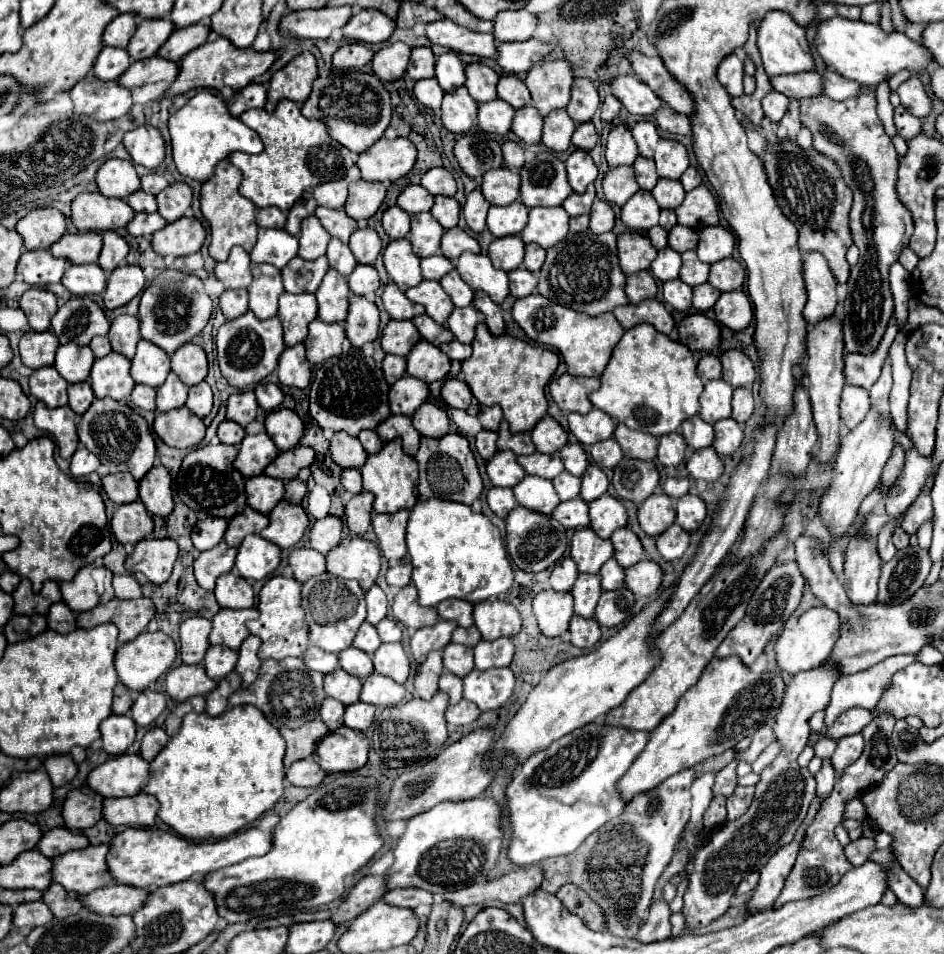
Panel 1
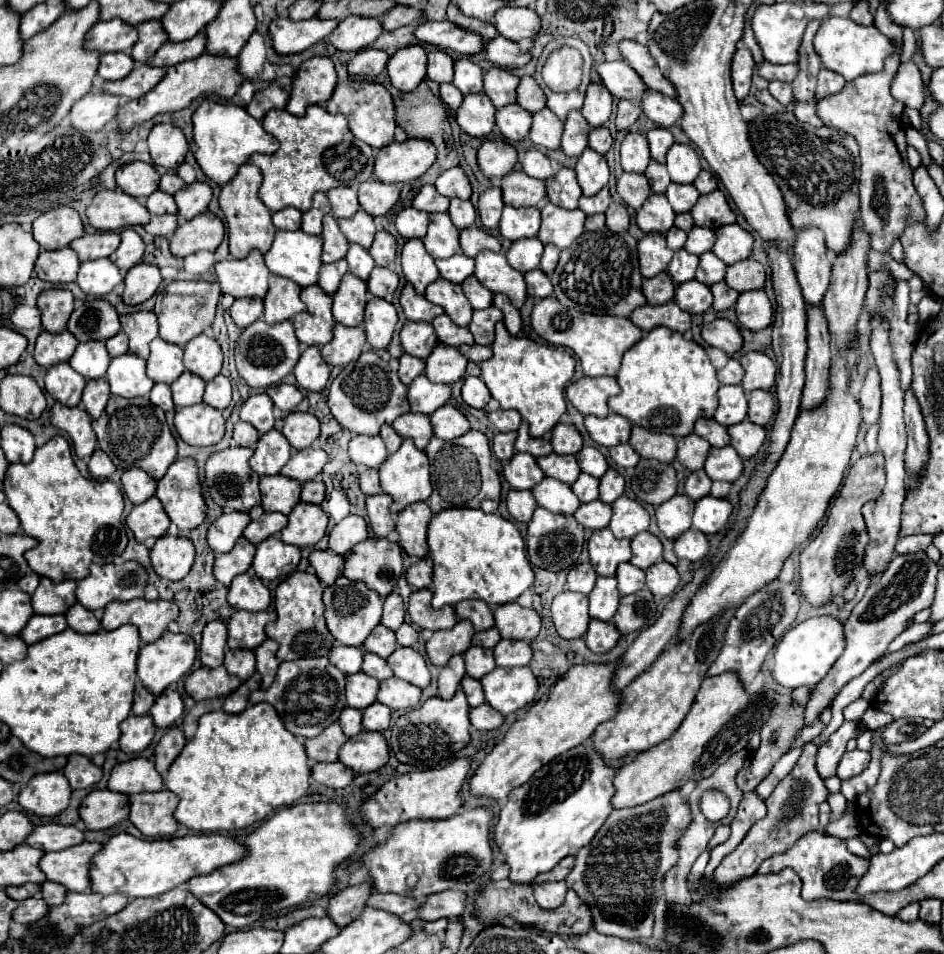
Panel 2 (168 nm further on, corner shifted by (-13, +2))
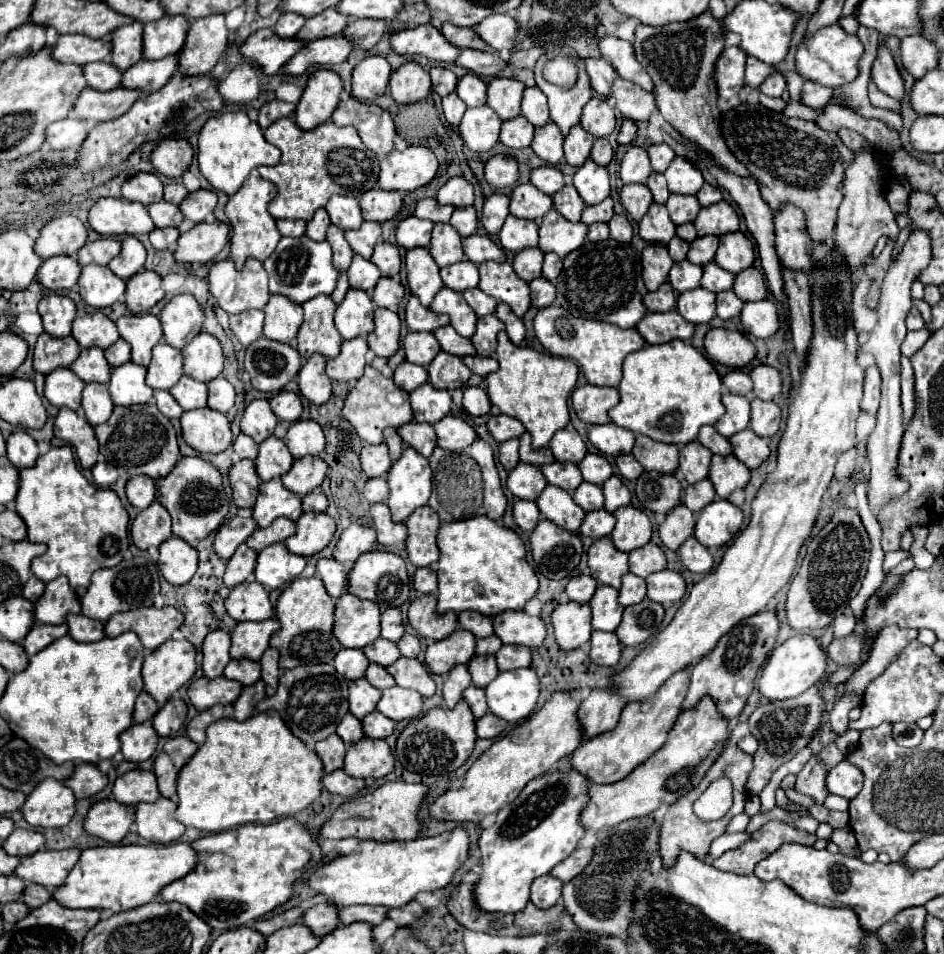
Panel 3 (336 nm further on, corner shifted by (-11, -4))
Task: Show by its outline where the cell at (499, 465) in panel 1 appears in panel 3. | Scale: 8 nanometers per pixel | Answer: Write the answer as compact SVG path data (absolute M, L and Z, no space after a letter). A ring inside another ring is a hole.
M520 461L520 465L516 465L516 469L512 469L512 473L508 475L506 485L512 491L512 495L516 495L518 499L536 501L538 495L548 485L548 481L542 475L540 467L534 467L534 465Z

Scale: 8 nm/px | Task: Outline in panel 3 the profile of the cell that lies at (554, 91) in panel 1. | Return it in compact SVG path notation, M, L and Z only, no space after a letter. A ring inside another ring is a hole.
M570 49L570 57L578 63L578 83L570 91L564 91L560 87L550 85L550 83L544 81L544 77L542 77L544 57L538 59L536 69L534 69L534 73L536 73L536 85L548 97L550 119L560 127L562 135L568 135L570 127L576 125L576 123L580 123L582 107L588 103L588 99L592 99L592 89L590 89L590 83L588 83L588 73L584 69L584 59L576 53L576 49Z

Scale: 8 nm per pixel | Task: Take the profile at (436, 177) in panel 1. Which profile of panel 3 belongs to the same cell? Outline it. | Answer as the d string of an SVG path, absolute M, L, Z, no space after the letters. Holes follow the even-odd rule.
M452 177L438 189L436 199L440 205L470 207L474 203L474 189L464 177Z

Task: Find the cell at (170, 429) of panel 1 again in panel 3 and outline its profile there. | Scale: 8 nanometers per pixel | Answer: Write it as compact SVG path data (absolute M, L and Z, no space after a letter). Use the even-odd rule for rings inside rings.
M210 407L184 411L180 423L184 441L198 453L220 453L232 443L226 415Z

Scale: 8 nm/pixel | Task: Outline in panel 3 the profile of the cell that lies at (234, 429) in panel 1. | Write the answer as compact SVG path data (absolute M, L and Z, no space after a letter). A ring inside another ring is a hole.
M240 433L236 437L236 441L234 441L232 447L234 447L234 451L236 451L236 455L240 459L254 459L258 455L258 445L248 435L244 435L244 433Z

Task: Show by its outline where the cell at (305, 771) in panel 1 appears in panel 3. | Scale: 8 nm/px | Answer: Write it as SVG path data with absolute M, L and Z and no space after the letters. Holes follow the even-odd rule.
M342 769L336 771L336 773L328 773L322 777L322 787L330 793L336 793L336 795L344 795L344 797L354 797L358 793L364 791L366 783L364 779L354 779L350 777L348 773L344 773Z

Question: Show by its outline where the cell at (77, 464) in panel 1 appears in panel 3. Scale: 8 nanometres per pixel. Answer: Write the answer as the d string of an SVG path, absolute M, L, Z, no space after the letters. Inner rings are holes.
M100 459L90 471L92 471L92 479L94 479L94 483L96 483L98 487L110 487L110 485L118 479L116 469L114 469L110 463L102 461L102 459Z

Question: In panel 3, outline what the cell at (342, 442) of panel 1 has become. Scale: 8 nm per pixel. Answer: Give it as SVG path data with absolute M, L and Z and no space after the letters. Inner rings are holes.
M364 443L364 449L360 451L360 467L368 477L382 477L388 473L392 461L388 457L388 447L386 443L380 445L370 445Z

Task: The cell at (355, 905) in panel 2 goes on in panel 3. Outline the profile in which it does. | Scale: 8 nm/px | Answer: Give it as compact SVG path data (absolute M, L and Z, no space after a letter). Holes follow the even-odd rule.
M322 901L322 903L316 903L314 907L310 907L304 913L302 921L304 921L304 925L308 925L312 929L314 935L324 937L340 925L338 913L340 913L340 909L336 909L336 905L332 905L330 901Z

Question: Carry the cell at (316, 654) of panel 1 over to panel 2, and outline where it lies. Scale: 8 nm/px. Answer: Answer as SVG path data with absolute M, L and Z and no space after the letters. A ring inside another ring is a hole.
M336 643L336 645L332 647L328 659L330 659L340 671L352 675L352 673L358 673L358 671L360 671L364 653L362 653L360 647L346 647L346 645Z

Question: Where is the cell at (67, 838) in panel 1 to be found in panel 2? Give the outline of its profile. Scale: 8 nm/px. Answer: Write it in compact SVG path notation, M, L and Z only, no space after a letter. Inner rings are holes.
M46 823L46 825L36 825L24 843L30 847L46 845L46 847L38 847L40 851L62 851L82 841L84 841L84 833L78 827Z

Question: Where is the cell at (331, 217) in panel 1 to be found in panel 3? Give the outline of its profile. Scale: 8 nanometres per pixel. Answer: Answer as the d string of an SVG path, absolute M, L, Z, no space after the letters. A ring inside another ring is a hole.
M364 221L360 229L344 231L344 235L346 235L346 241L350 243L350 247L352 247L354 253L362 255L364 259L370 259L372 257L372 251L374 251L374 245L380 239L382 231L380 231L380 225L378 223Z

